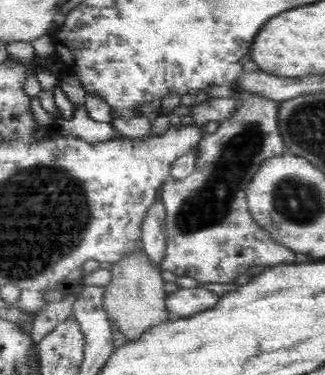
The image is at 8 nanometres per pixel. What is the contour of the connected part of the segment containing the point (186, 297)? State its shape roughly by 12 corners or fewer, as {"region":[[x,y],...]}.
{"region":[[201,287],[166,296],[172,318],[213,308],[221,296]]}

